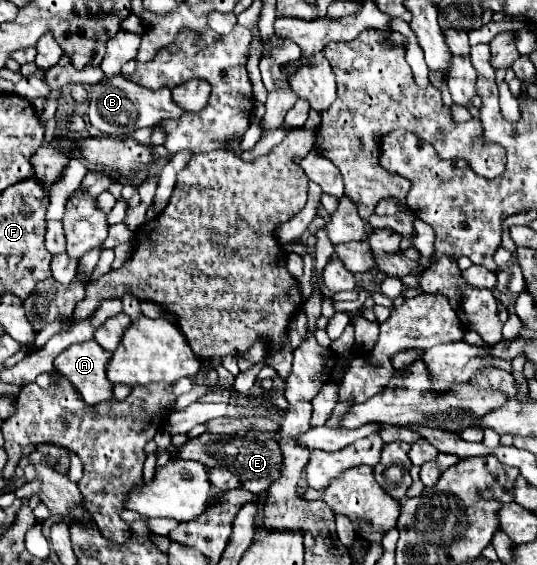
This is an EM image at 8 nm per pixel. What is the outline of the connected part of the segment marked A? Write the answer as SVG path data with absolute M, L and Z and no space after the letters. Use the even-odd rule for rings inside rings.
M95 340L71 344L55 358L55 370L77 388L89 406L95 406L113 398L113 384L105 374L109 358L111 352L105 352Z

